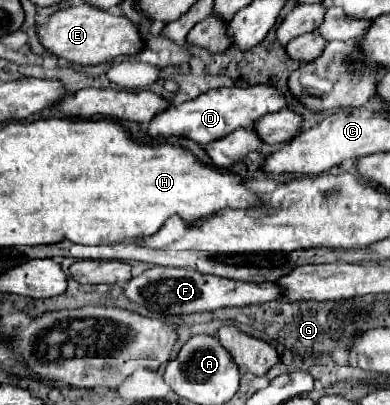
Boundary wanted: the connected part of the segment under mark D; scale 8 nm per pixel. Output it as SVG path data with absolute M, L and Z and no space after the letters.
M248 85L248 87L222 87L222 89L212 89L192 101L180 103L180 105L170 105L164 113L156 115L150 125L148 125L148 135L150 137L184 137L192 139L196 143L212 143L216 139L226 137L234 129L240 127L252 127L256 119L276 113L280 109L288 107L288 97L282 95L276 87L268 85Z

